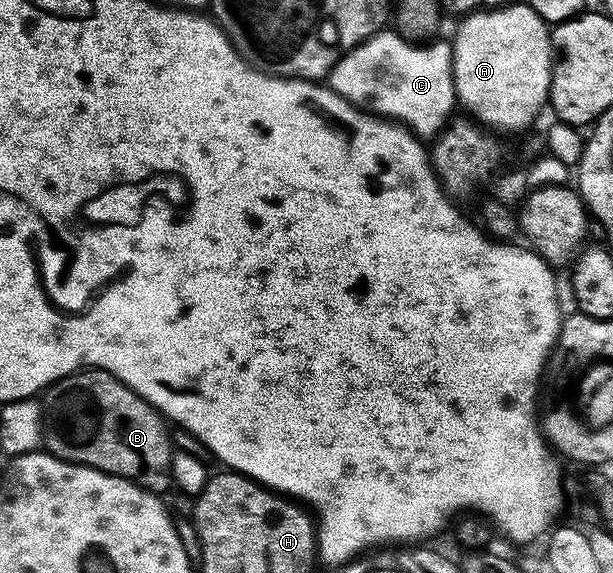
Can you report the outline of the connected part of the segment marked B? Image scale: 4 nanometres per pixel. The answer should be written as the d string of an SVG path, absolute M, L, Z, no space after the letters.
M81 369L67 375L65 379L59 379L43 392L42 410L42 443L47 454L57 455L68 463L77 463L79 467L93 467L96 471L125 479L143 491L164 493L168 486L173 486L174 450L172 451L172 439L168 436L169 424L137 391L130 389L109 371Z

